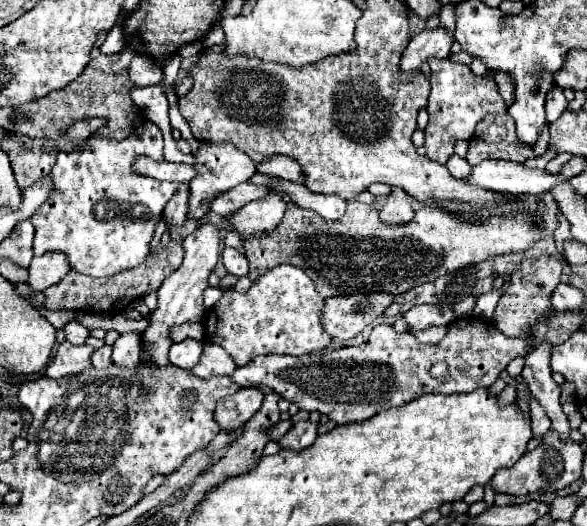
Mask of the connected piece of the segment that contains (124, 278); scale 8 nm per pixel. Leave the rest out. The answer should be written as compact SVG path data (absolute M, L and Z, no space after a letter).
M170 240L170 244L166 248L164 246L160 248L158 256L150 254L144 264L140 264L128 272L120 272L112 280L110 278L92 278L92 276L84 276L84 274L66 274L62 278L62 282L44 290L46 308L48 310L82 310L82 312L92 312L92 314L114 314L114 316L122 314L128 304L140 300L148 292L156 292L160 288L162 280L166 276L170 276L176 266L182 264L182 256L184 256L182 242Z

